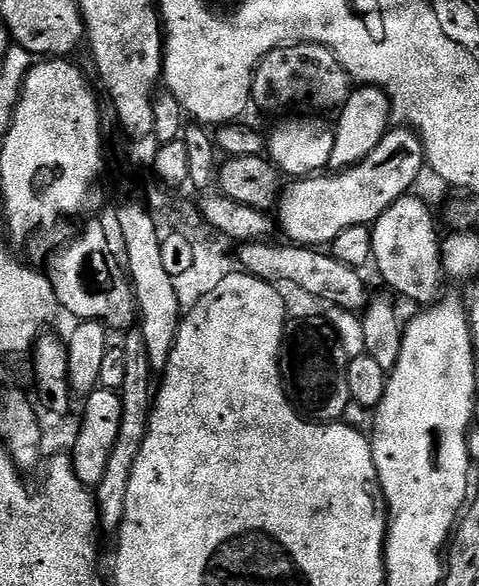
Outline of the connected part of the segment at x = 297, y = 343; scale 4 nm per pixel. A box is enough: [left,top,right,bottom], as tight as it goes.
[277,316,351,423]

